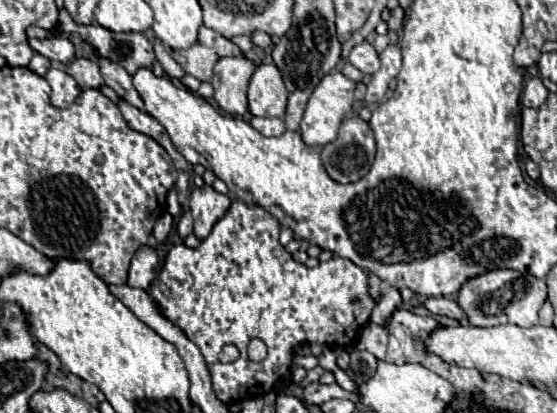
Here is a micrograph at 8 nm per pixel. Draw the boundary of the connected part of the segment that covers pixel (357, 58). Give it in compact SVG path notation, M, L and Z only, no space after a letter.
M363 41L363 43L359 43L359 45L355 45L351 49L349 63L355 65L359 71L369 73L369 75L373 75L373 73L379 71L379 57L377 57L373 45L367 43L367 41Z

